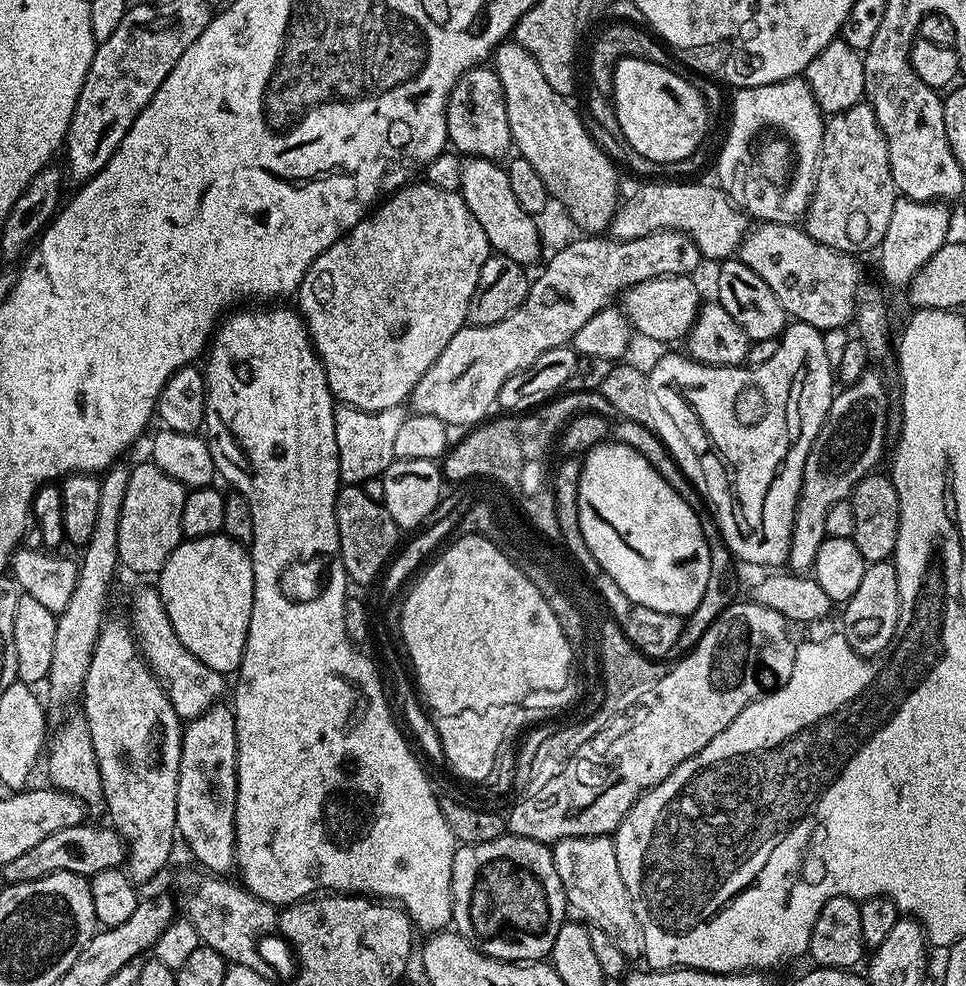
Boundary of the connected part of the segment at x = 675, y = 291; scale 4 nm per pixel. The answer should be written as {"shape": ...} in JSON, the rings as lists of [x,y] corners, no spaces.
{"shape":[[[663,276],[629,288],[622,296],[622,311],[629,325],[648,340],[683,341],[702,307],[700,288],[694,281],[692,276]]]}

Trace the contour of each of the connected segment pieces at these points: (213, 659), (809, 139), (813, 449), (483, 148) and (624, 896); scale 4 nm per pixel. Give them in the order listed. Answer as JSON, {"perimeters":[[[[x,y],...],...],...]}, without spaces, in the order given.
{"perimeters":[[[[225,534],[207,536],[197,540],[185,539],[166,558],[166,566],[158,573],[158,591],[170,616],[170,626],[178,634],[178,642],[194,654],[204,667],[221,674],[235,673],[242,662],[244,647],[248,641],[250,614],[254,606],[254,570],[249,549]]],[[[803,78],[783,80],[766,86],[737,88],[734,95],[736,97],[730,100],[732,121],[728,124],[720,157],[716,160],[719,187],[737,208],[757,221],[793,223],[807,211],[812,193],[816,190],[816,166],[820,163],[825,117],[816,105],[808,81]]],[[[868,370],[860,380],[841,387],[833,395],[832,405],[824,419],[824,425],[818,430],[814,442],[810,446],[810,454],[806,454],[804,477],[800,487],[800,497],[796,503],[796,513],[792,523],[792,541],[788,547],[787,567],[793,573],[804,574],[814,562],[814,554],[818,554],[818,546],[824,541],[826,530],[826,514],[830,514],[830,506],[849,499],[862,478],[868,473],[877,471],[880,459],[884,456],[884,439],[888,436],[888,388],[876,370]]],[[[477,66],[460,75],[448,96],[446,126],[449,145],[468,158],[482,156],[485,160],[496,160],[507,148],[513,147],[502,82],[496,71],[488,66]]],[[[611,835],[575,836],[558,841],[551,849],[569,905],[577,908],[589,925],[606,930],[606,938],[618,946],[625,958],[639,957],[644,951],[644,925],[626,890],[626,882],[622,882],[615,839]]]]}

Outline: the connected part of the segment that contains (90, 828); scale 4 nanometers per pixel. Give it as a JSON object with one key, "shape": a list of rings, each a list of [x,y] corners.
{"shape":[[[85,822],[78,826],[66,826],[66,830],[54,830],[42,842],[30,846],[26,854],[14,858],[14,862],[2,865],[5,885],[18,882],[30,882],[55,872],[69,872],[79,876],[92,877],[98,870],[110,870],[121,867],[126,860],[126,845],[119,832],[111,826],[99,828],[96,824]]]}

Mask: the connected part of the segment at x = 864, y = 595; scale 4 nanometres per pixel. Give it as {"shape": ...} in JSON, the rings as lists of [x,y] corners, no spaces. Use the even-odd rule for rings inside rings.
{"shape":[[[887,559],[868,564],[862,574],[862,583],[858,585],[858,590],[854,590],[854,598],[850,598],[848,603],[843,605],[842,612],[842,634],[855,652],[865,658],[876,658],[887,653],[896,638],[896,627],[900,617],[900,579],[895,563]]]}

